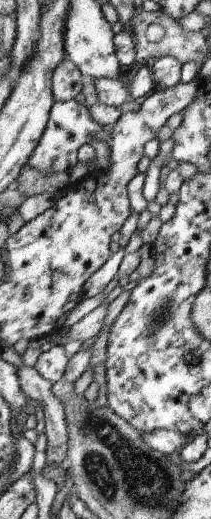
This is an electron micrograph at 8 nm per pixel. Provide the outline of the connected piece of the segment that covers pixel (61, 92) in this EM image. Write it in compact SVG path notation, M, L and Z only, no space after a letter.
M67 57L60 63L54 73L55 101L70 101L84 90L85 77L81 71Z

